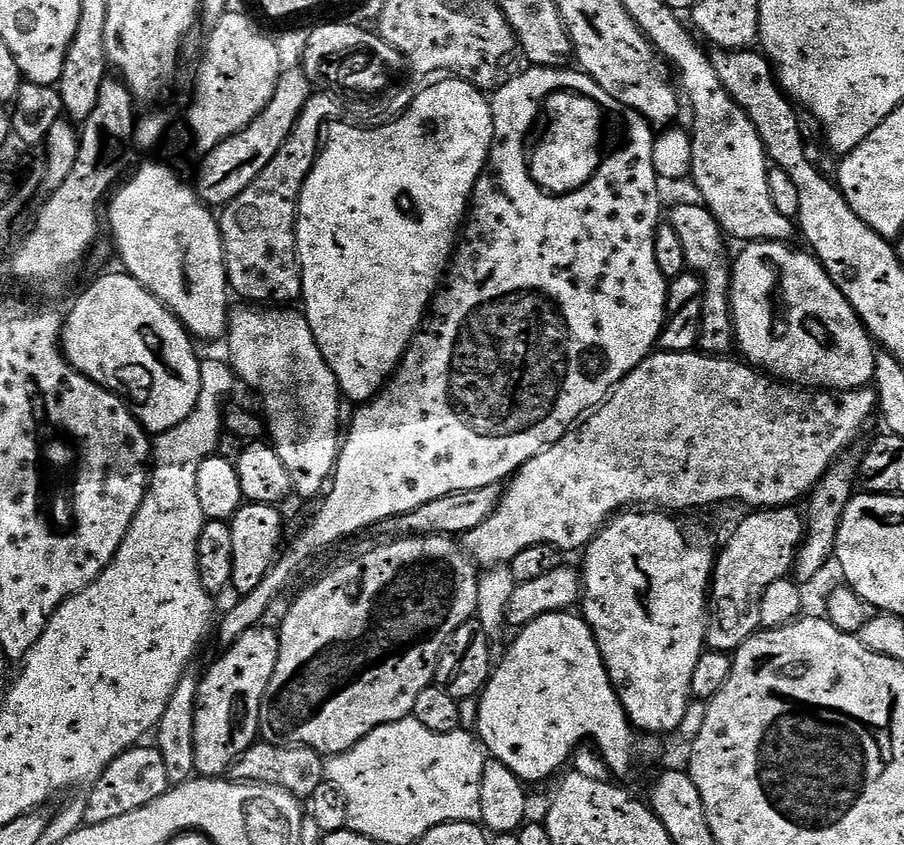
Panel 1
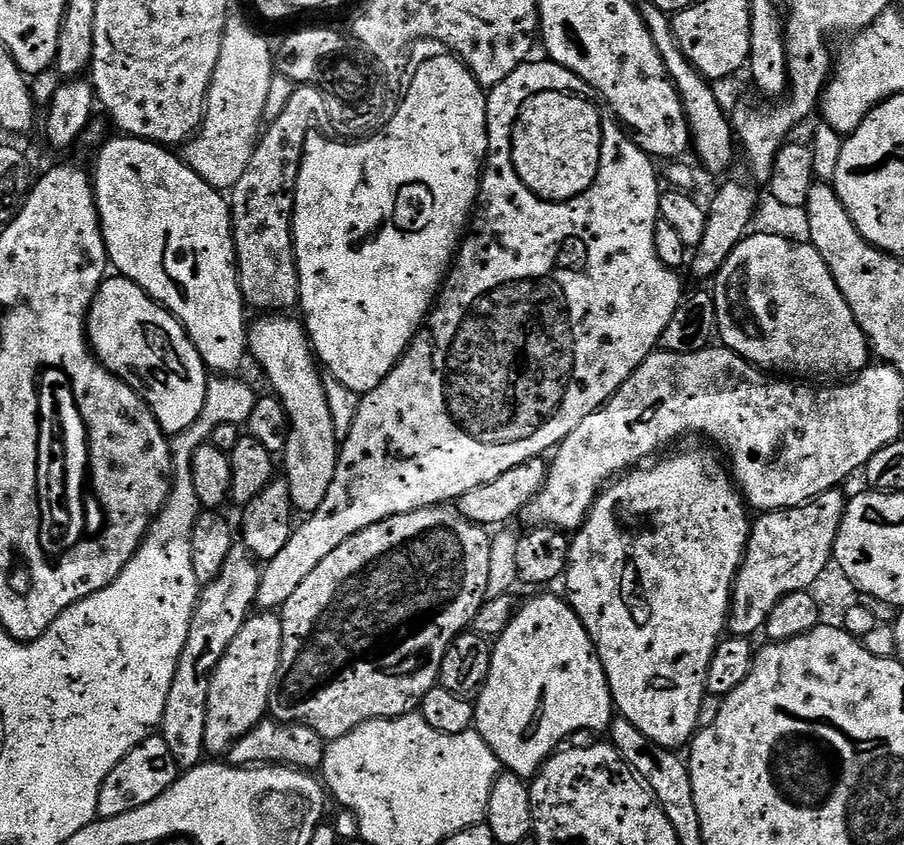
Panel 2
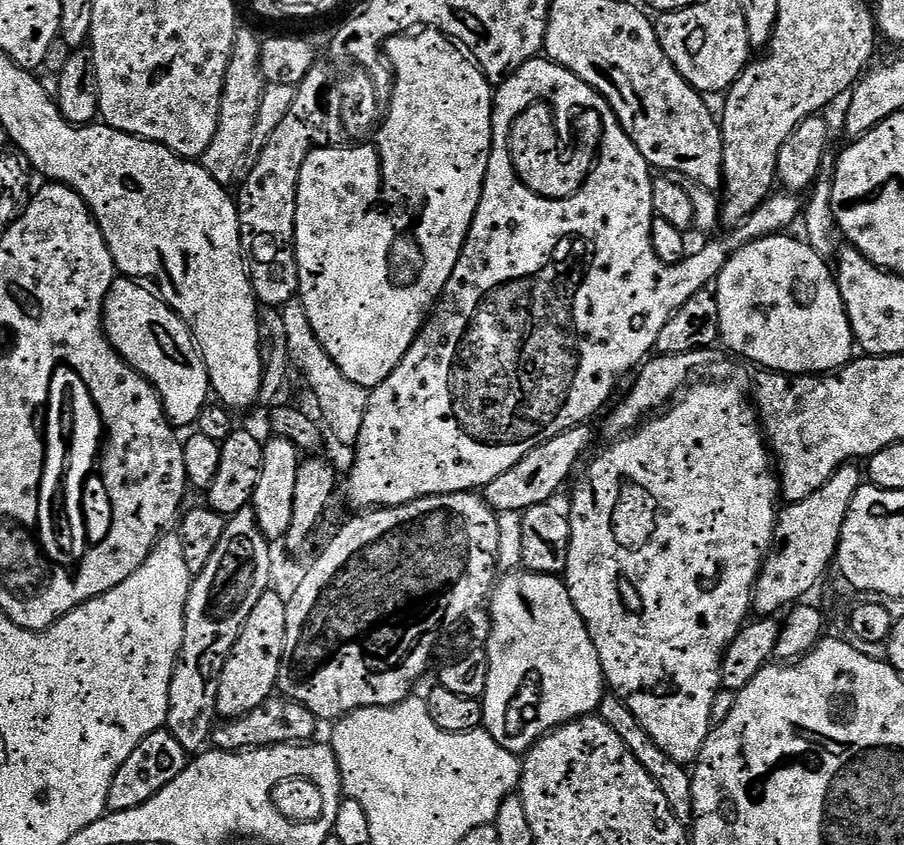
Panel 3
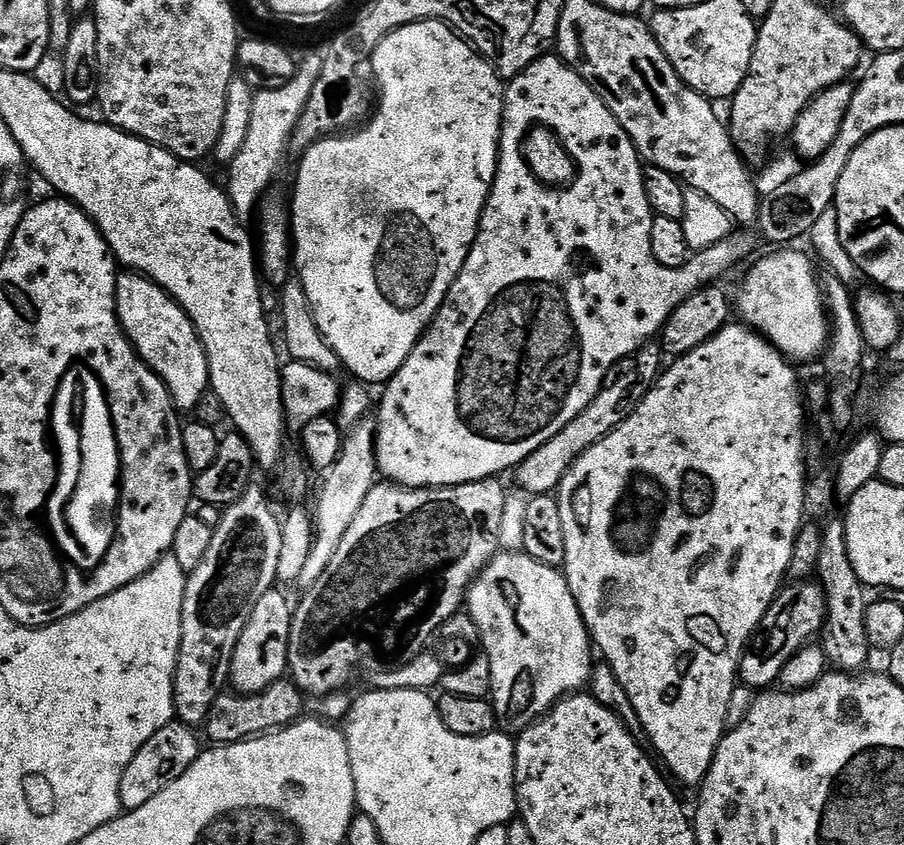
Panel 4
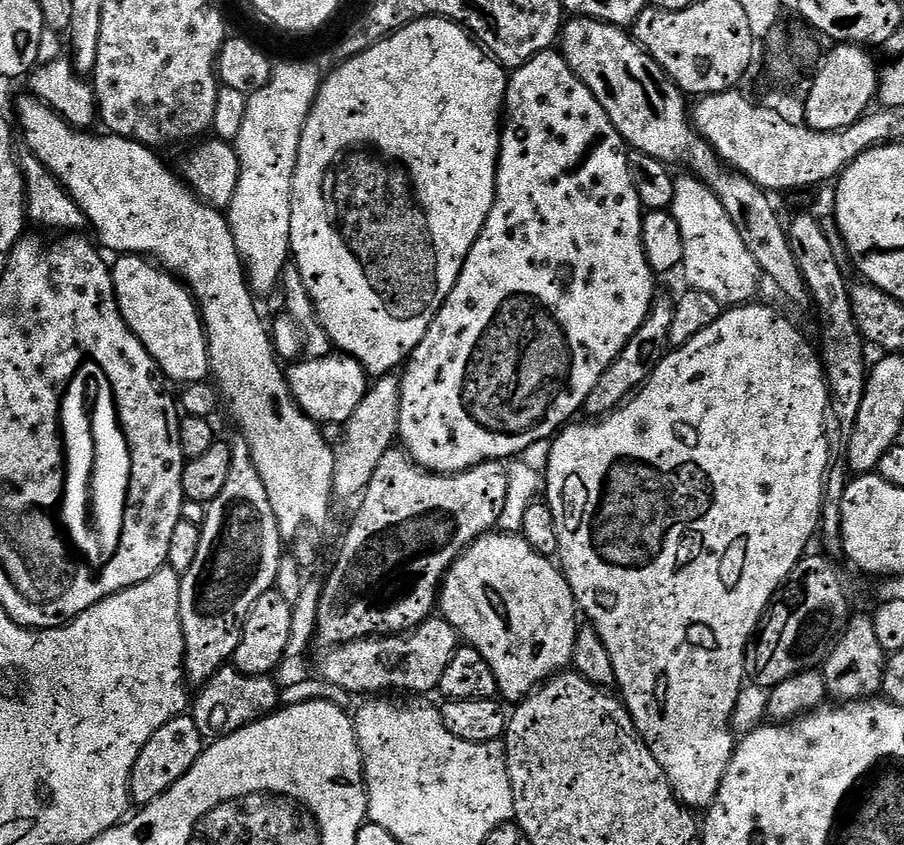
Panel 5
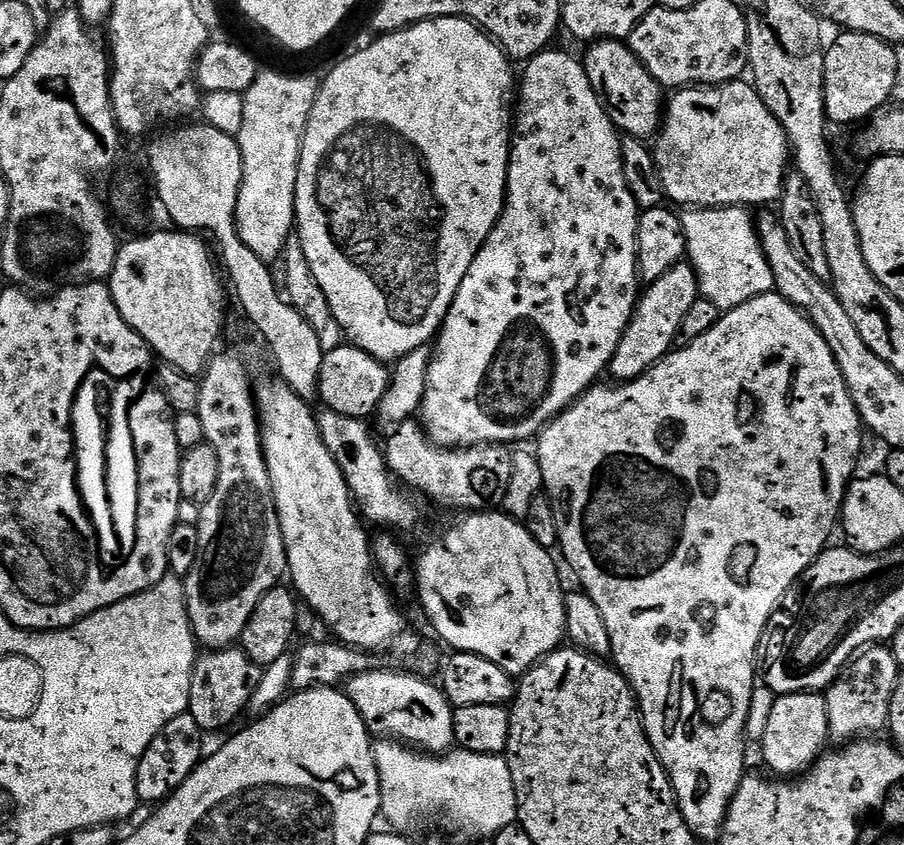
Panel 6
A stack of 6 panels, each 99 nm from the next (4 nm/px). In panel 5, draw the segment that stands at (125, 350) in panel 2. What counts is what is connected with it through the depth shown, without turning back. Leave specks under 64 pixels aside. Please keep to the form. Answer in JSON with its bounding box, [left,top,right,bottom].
[111,255,210,386]

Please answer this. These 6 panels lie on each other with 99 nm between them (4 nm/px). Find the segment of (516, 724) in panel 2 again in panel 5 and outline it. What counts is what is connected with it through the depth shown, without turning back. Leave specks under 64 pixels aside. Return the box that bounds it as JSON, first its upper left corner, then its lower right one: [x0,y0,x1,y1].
[438,534,576,701]

